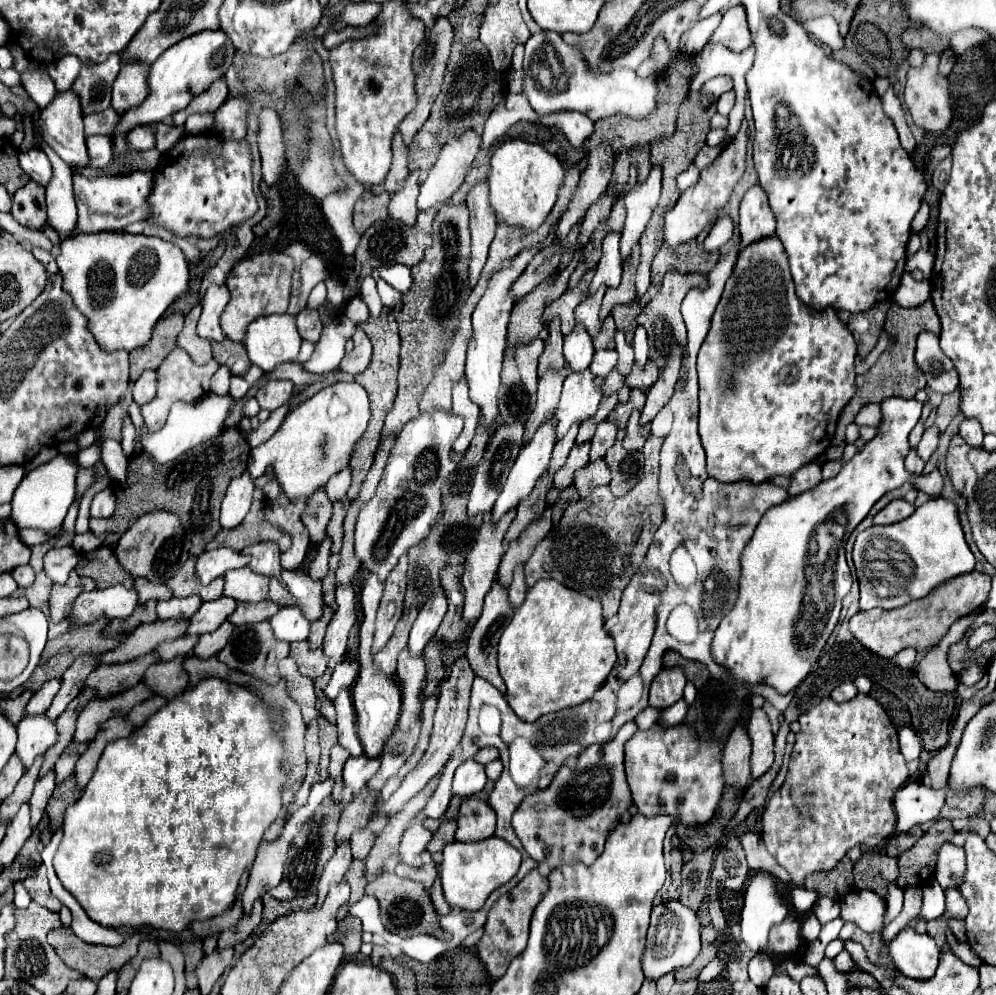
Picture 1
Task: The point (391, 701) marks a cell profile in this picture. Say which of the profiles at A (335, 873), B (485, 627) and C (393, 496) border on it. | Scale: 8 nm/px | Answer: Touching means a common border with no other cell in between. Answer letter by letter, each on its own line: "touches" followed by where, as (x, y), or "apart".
A: apart
B: apart
C: touches (376, 577)

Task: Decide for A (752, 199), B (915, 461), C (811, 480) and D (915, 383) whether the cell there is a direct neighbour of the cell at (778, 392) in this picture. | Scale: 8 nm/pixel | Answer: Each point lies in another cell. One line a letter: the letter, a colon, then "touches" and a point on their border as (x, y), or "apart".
A: touches (756, 239)
B: apart
C: touches (803, 465)
D: touches (842, 409)

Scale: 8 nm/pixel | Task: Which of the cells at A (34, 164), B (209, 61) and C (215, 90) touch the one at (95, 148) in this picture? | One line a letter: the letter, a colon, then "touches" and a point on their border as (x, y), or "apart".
A: apart
B: touches (113, 146)
C: apart

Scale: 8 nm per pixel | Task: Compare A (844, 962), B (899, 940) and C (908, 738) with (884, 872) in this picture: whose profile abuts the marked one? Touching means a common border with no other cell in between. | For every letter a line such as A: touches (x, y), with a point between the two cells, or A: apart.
A: apart
B: apart
C: apart

